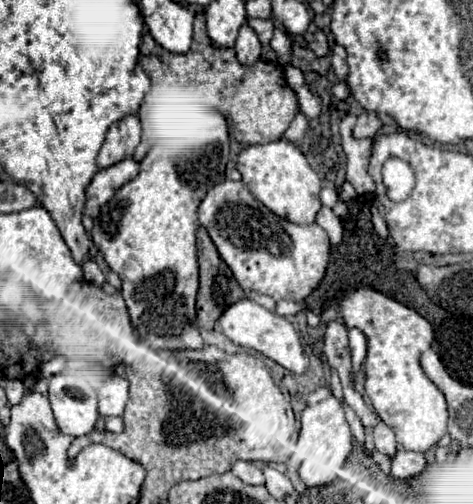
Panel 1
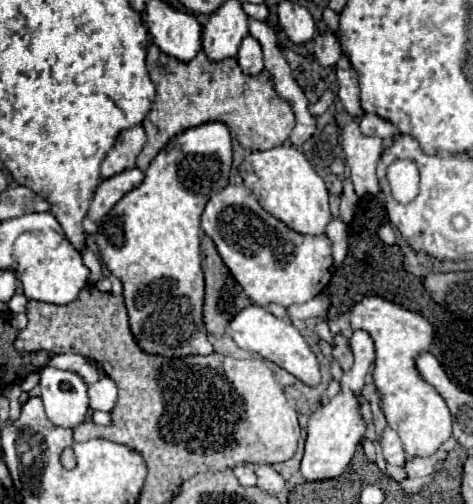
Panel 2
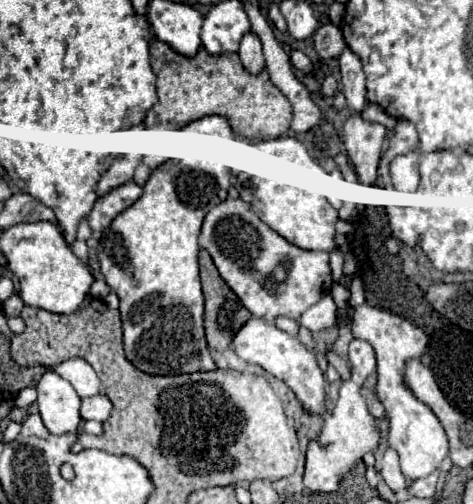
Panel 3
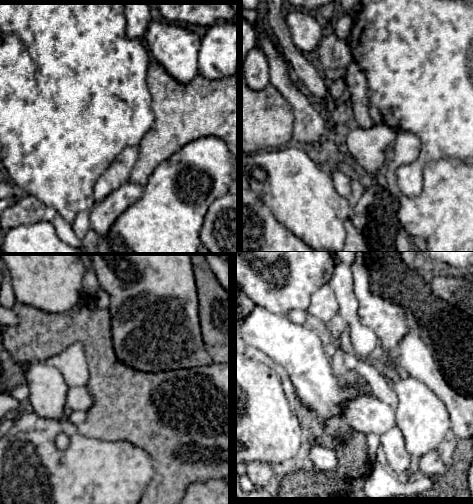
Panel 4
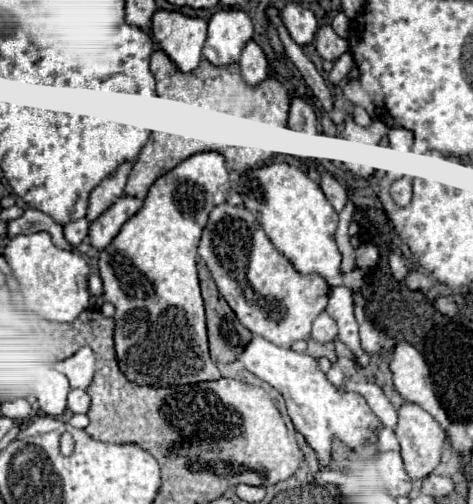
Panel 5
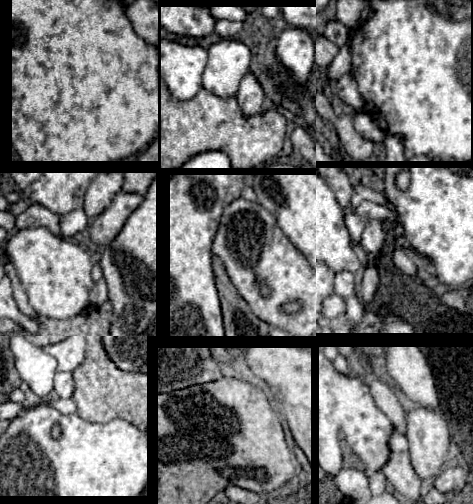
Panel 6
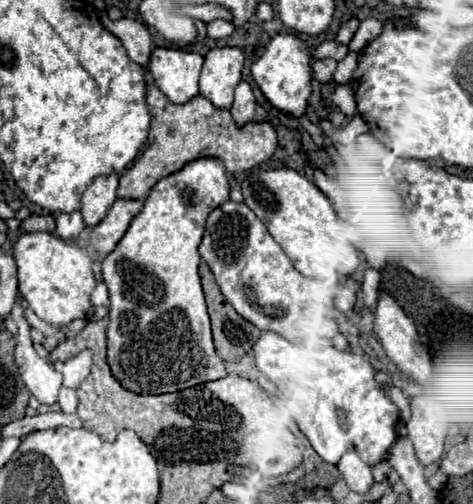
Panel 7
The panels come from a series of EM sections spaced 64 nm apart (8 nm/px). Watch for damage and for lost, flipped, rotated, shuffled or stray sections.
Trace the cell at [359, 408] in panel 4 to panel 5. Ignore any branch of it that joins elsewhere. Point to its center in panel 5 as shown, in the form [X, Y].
[387, 441]

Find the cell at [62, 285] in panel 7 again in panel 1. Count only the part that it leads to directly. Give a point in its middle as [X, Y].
[28, 243]

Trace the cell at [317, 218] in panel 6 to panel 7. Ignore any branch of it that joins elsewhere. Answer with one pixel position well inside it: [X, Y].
[297, 215]

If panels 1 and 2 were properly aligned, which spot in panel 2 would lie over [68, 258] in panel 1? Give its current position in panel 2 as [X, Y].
[72, 261]

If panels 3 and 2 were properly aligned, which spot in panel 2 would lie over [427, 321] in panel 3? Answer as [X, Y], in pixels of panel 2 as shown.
[428, 313]

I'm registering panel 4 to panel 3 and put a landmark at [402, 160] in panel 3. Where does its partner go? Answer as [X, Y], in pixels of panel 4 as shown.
[407, 165]

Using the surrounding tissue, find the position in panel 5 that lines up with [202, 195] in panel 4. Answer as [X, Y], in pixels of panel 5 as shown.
[200, 204]

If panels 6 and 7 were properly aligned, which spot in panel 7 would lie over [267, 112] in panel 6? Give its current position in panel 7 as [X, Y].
[262, 112]

